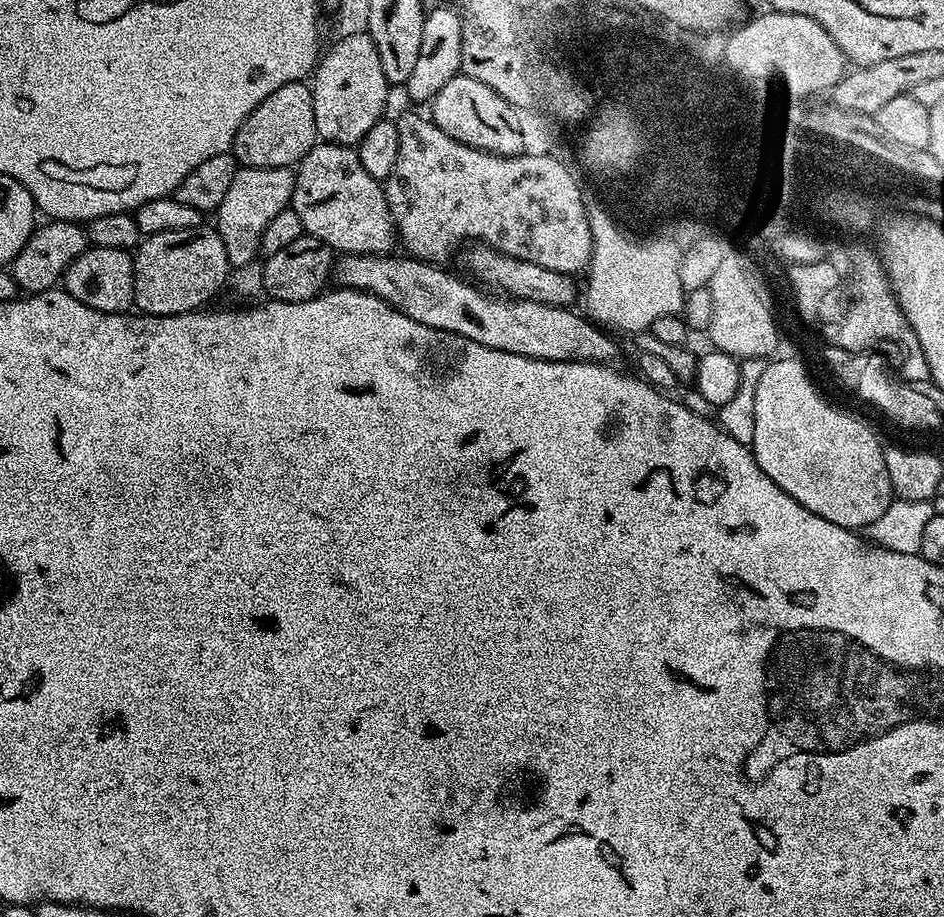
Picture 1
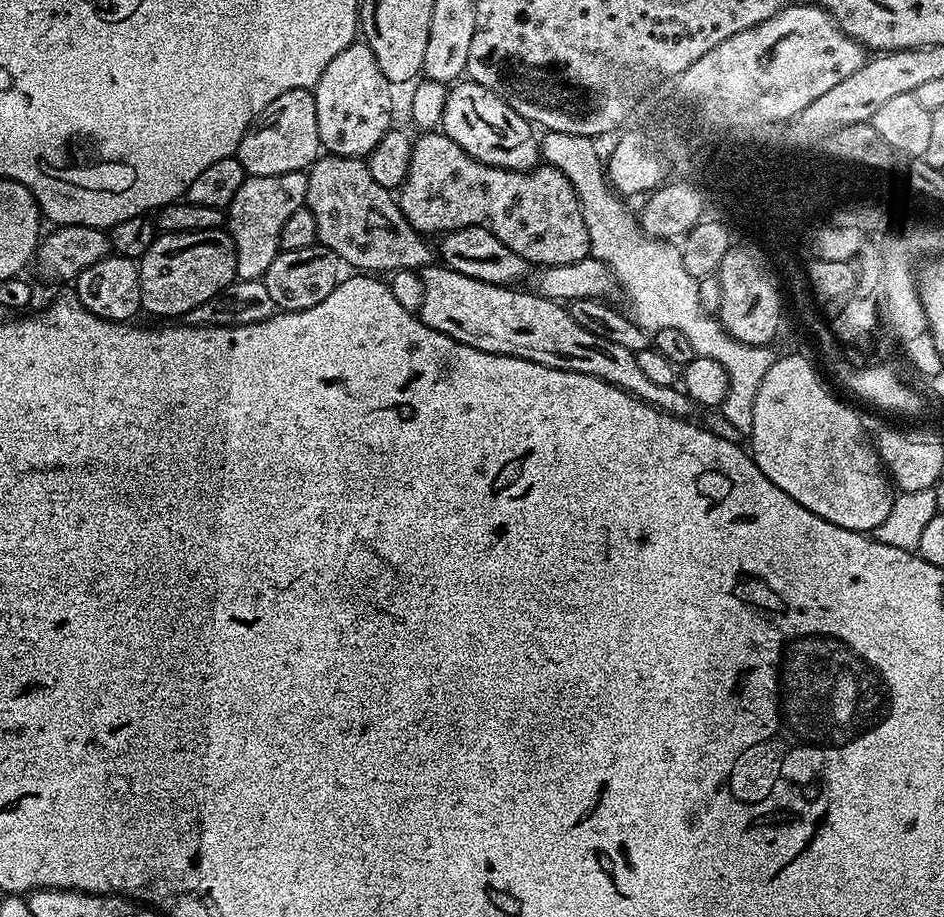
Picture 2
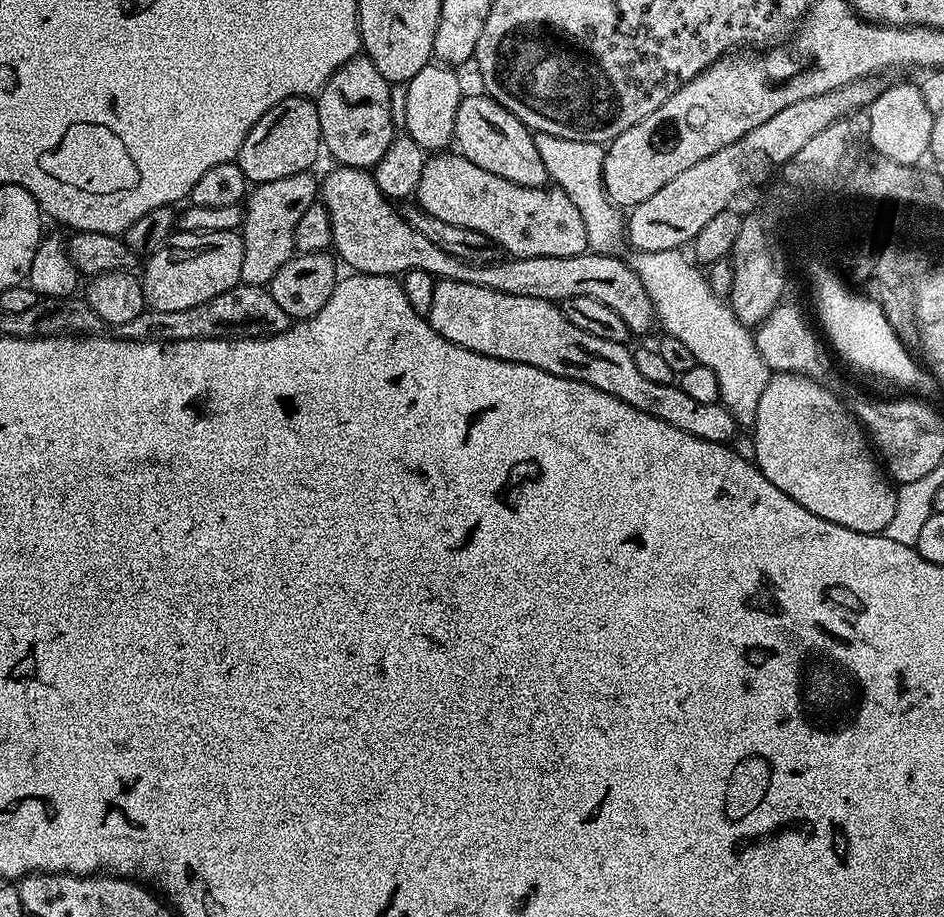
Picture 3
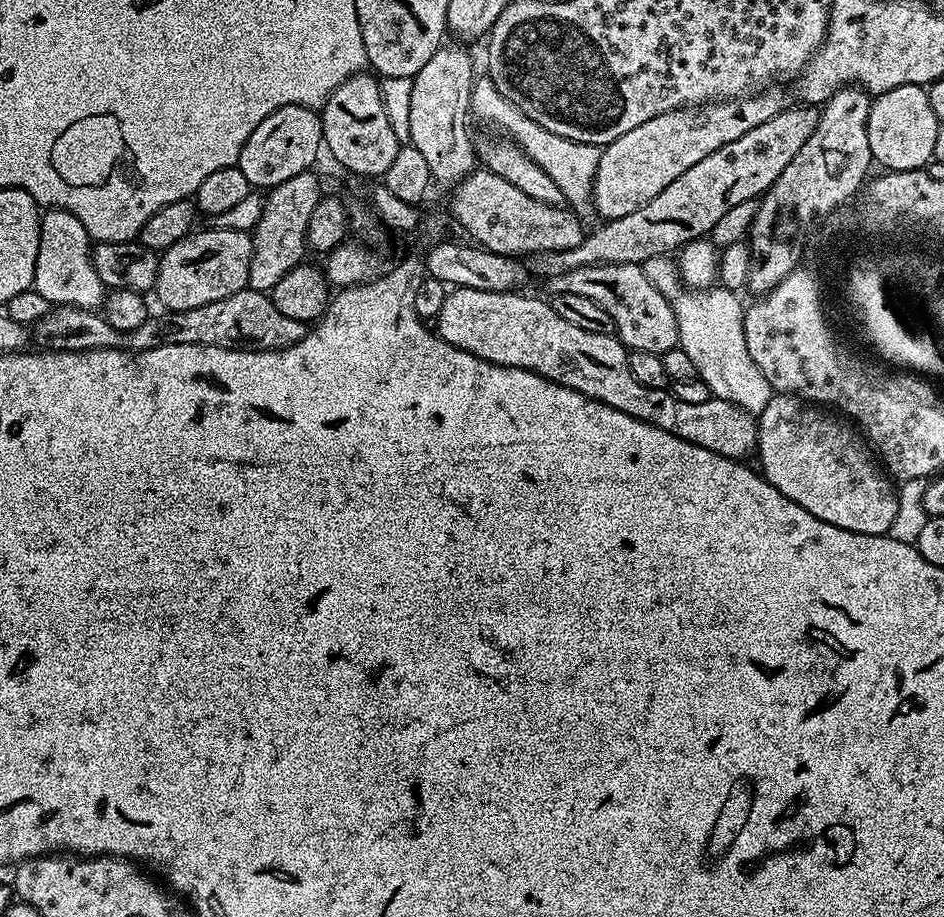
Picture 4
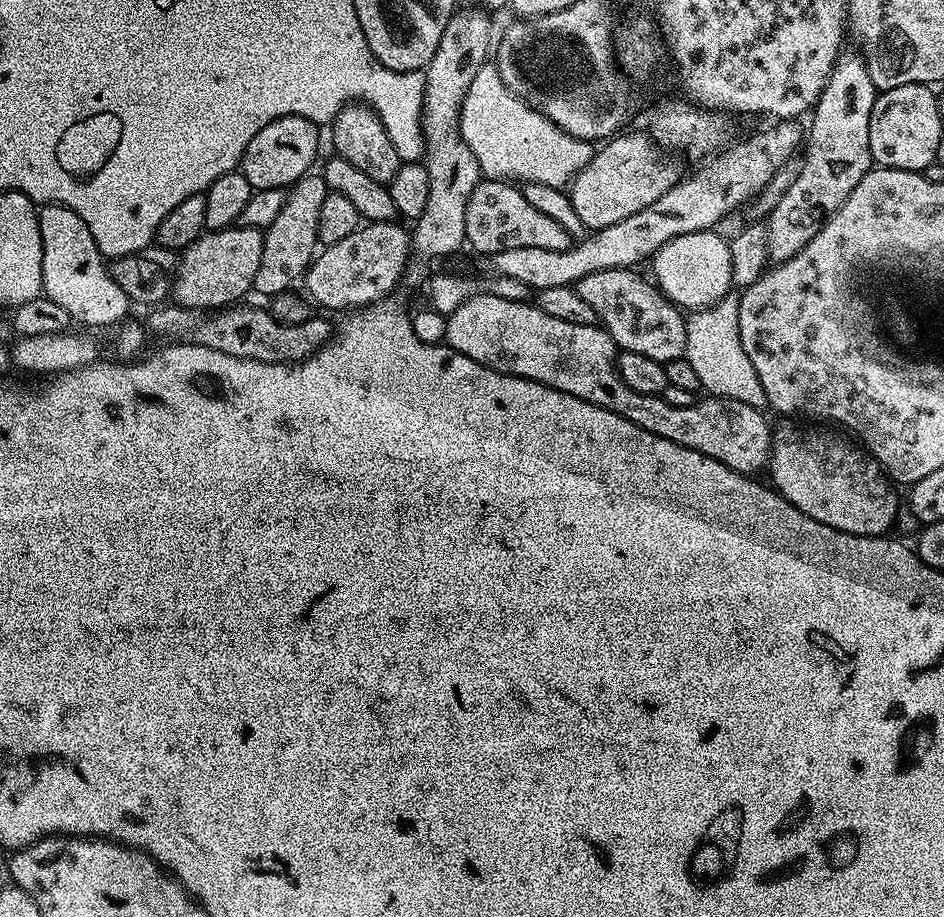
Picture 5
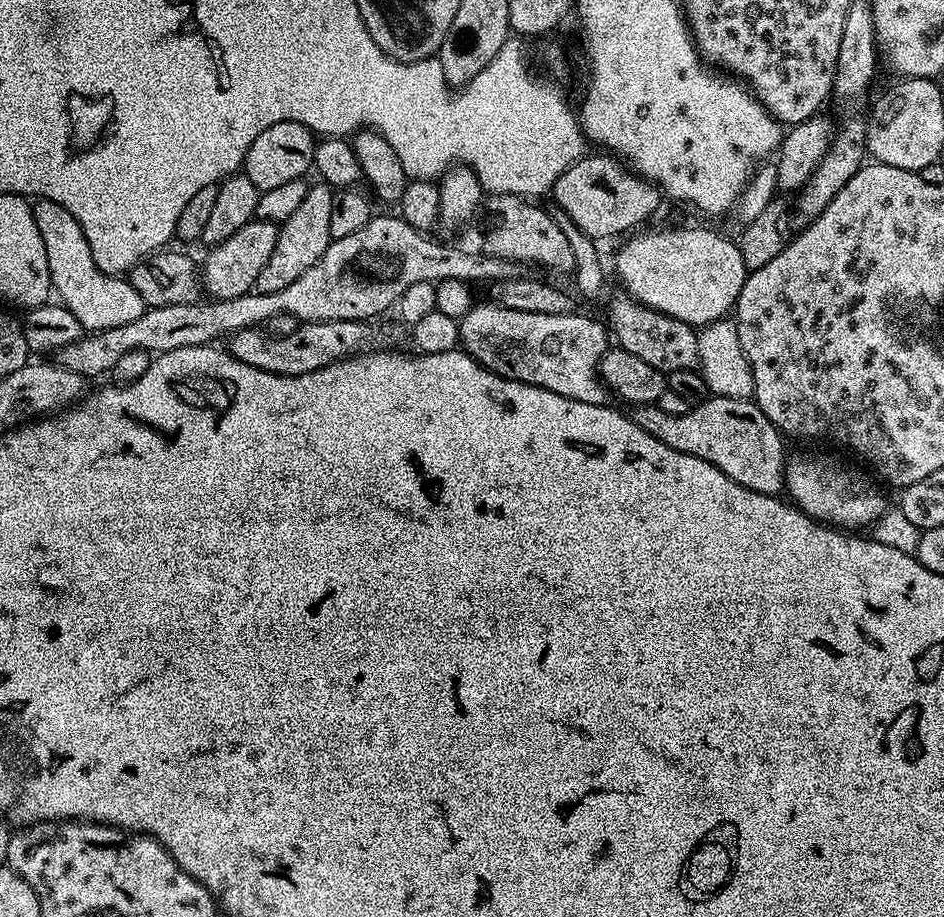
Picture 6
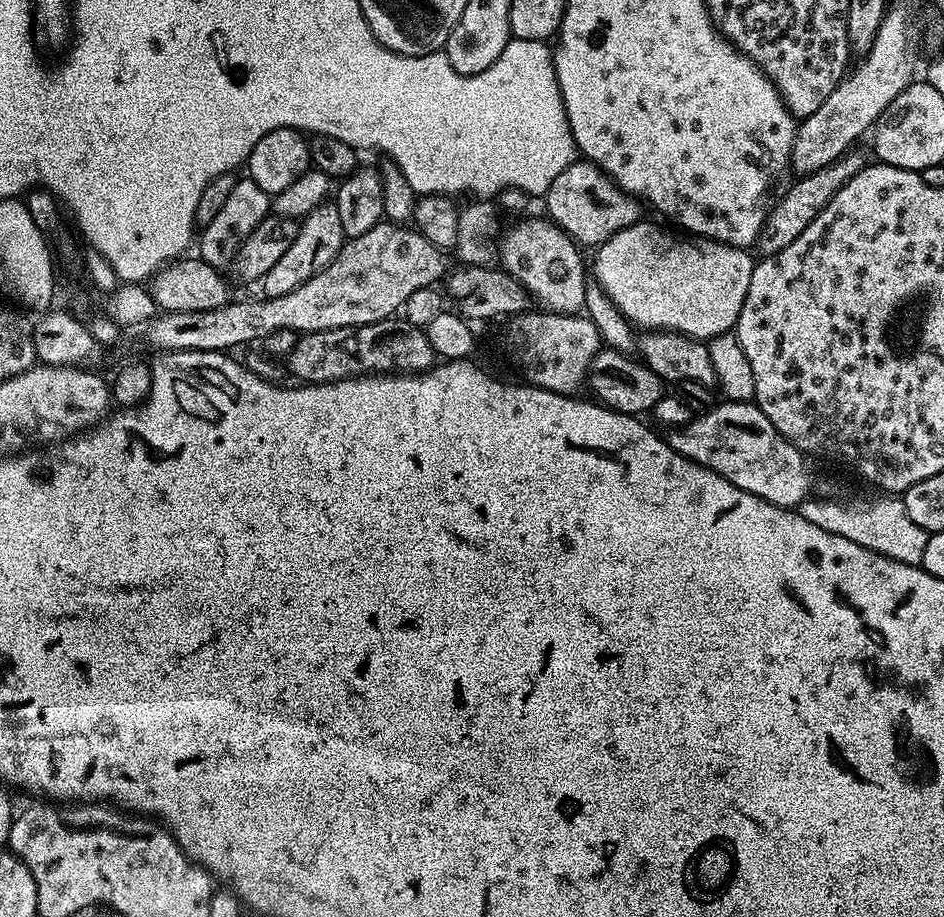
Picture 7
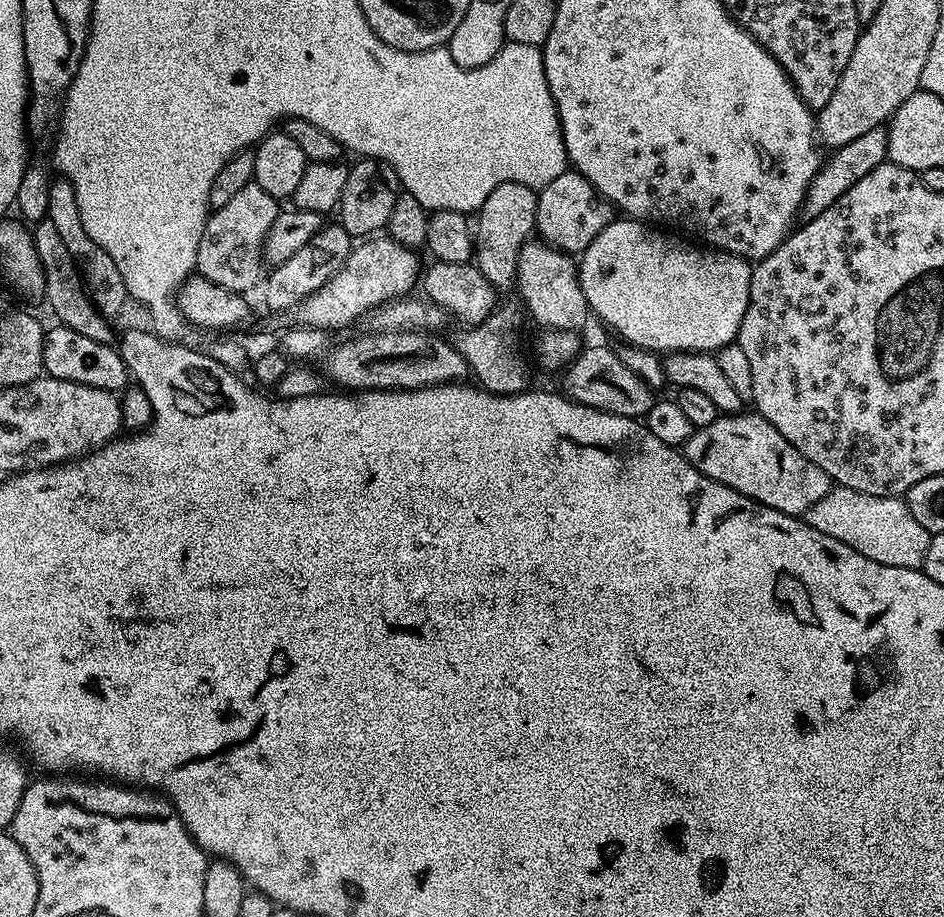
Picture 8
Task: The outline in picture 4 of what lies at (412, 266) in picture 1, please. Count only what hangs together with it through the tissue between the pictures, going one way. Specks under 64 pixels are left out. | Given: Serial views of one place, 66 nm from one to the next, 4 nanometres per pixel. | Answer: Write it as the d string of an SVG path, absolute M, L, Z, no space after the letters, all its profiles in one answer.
M452 288L449 296L440 304L440 313L436 316L435 331L446 342L450 342L450 346L458 346L462 350L466 350L470 354L474 354L478 358L482 358L491 364L498 366L506 366L507 368L521 368L522 370L530 370L534 374L538 374L547 380L558 382L562 386L566 386L570 390L578 390L582 394L586 394L592 400L602 402L606 406L614 406L614 410L622 410L622 414L630 414L630 418L638 418L647 424L658 426L658 430L666 430L670 434L674 434L678 438L686 438L686 442L694 442L694 446L702 446L706 450L714 450L714 454L722 454L731 460L743 461L744 456L748 456L757 451L758 448L758 420L746 410L742 410L738 406L734 406L725 400L717 400L715 398L706 402L682 402L682 398L678 398L668 388L651 388L650 386L642 386L642 382L638 382L638 378L634 378L634 374L630 374L630 362L628 361L629 349L624 347L623 342L616 339L612 334L593 334L590 330L582 330L579 326L573 326L571 322L565 322L563 318L555 310L547 299L539 300L536 296L520 296L519 291L515 292L487 292L486 290L470 290L469 288Z

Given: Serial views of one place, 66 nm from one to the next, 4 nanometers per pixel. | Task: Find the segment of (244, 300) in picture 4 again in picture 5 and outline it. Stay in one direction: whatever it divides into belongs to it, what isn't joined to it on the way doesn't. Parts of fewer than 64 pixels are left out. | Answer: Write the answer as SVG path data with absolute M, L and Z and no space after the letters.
M240 302L235 306L219 309L215 314L199 321L191 329L191 343L201 344L210 350L222 350L234 358L250 358L258 362L293 365L308 356L313 356L333 335L333 325L328 325L318 314L297 324L284 324L274 319L267 307L255 308L249 302Z

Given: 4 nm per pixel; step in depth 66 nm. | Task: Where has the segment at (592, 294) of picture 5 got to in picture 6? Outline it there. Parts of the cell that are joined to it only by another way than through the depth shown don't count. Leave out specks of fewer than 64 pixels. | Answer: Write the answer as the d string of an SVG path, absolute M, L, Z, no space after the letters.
M624 290L618 292L608 304L606 324L619 347L630 350L630 354L644 359L649 366L654 366L654 370L665 374L674 370L696 368L699 365L695 327L657 309L648 308Z

